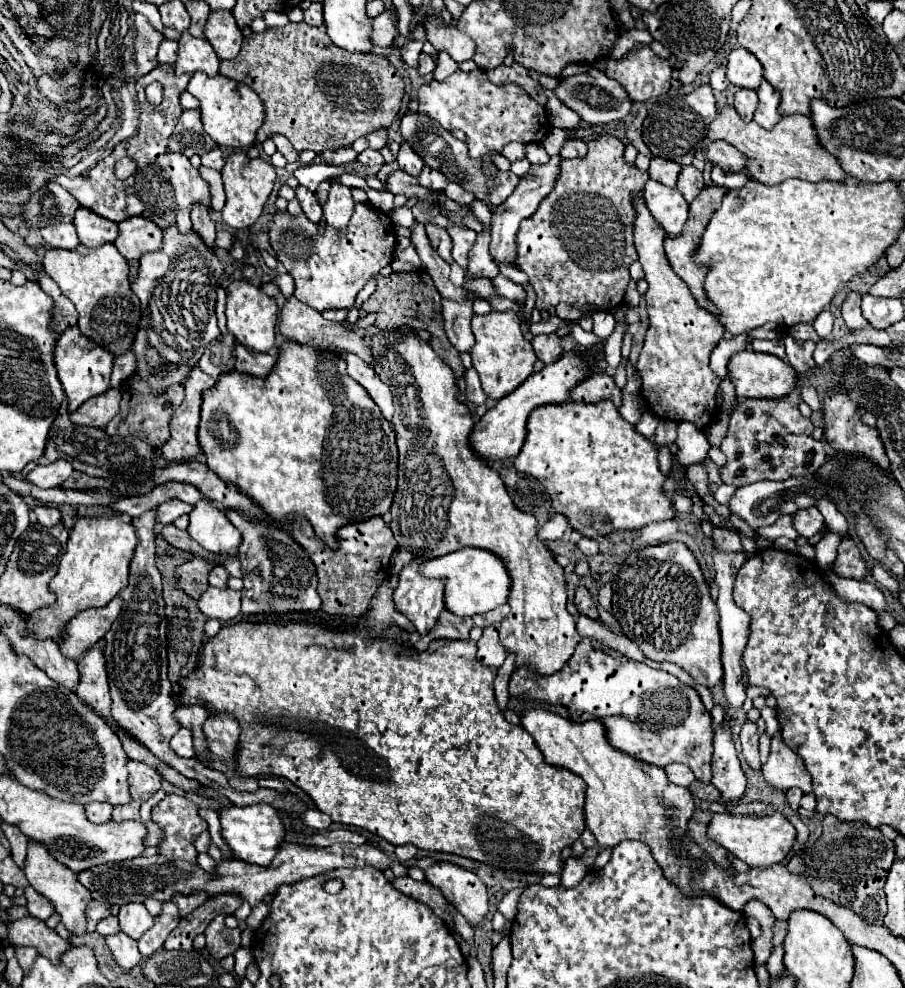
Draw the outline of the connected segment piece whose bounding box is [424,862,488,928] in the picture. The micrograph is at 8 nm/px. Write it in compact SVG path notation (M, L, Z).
M442 862L424 870L426 880L436 886L448 902L472 924L480 924L488 914L488 888L470 870Z

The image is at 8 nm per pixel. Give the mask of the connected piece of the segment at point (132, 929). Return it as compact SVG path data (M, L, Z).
M138 902L128 904L128 906L120 906L118 920L120 920L120 930L134 940L138 940L154 924L154 918L146 910L146 906L138 904Z

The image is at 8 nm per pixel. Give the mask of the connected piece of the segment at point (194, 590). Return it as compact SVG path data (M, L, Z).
M194 556L190 562L178 568L178 586L188 596L200 598L200 594L208 588L208 572L214 564L220 564L220 562L208 562L200 556Z

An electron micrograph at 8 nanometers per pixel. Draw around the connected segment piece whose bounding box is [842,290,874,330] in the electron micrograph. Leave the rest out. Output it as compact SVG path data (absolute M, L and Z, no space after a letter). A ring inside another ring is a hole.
M850 290L842 304L842 318L848 324L850 330L862 330L862 328L874 328L864 316L862 316L862 294Z

